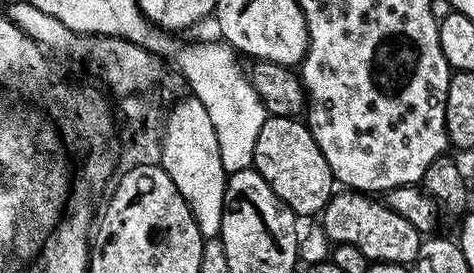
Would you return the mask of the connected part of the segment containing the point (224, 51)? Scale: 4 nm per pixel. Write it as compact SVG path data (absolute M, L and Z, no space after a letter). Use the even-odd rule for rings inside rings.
M166 32L166 41L158 41L158 49L151 49L150 54L156 55L166 65L180 73L187 85L190 87L189 92L200 101L202 101L210 120L216 130L218 137L219 151L221 153L222 165L229 175L236 171L249 169L253 166L256 141L262 125L264 125L268 116L265 106L261 101L256 88L253 86L250 77L247 75L245 68L242 69L238 60L240 55L237 50L233 49L229 43L221 39L215 41L182 41L175 32Z

